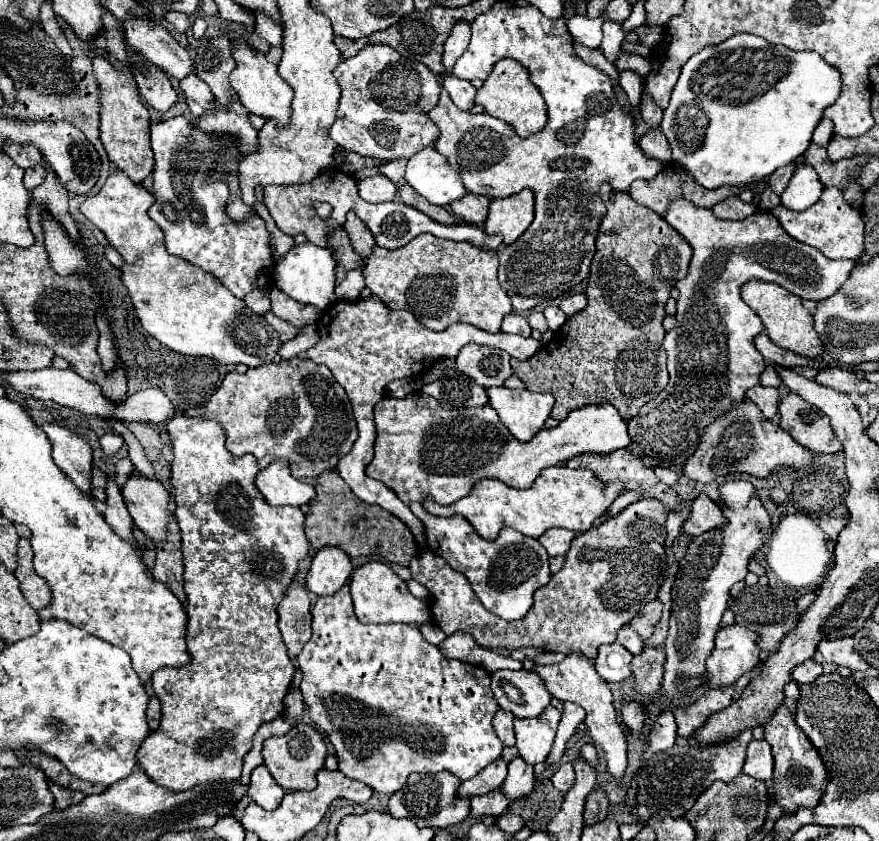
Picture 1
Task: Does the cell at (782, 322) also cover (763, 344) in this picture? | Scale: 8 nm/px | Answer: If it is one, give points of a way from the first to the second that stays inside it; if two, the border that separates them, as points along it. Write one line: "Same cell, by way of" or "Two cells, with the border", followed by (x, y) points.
Two cells, with the border (764, 331), (778, 347), (793, 351), (796, 355), (816, 360)

